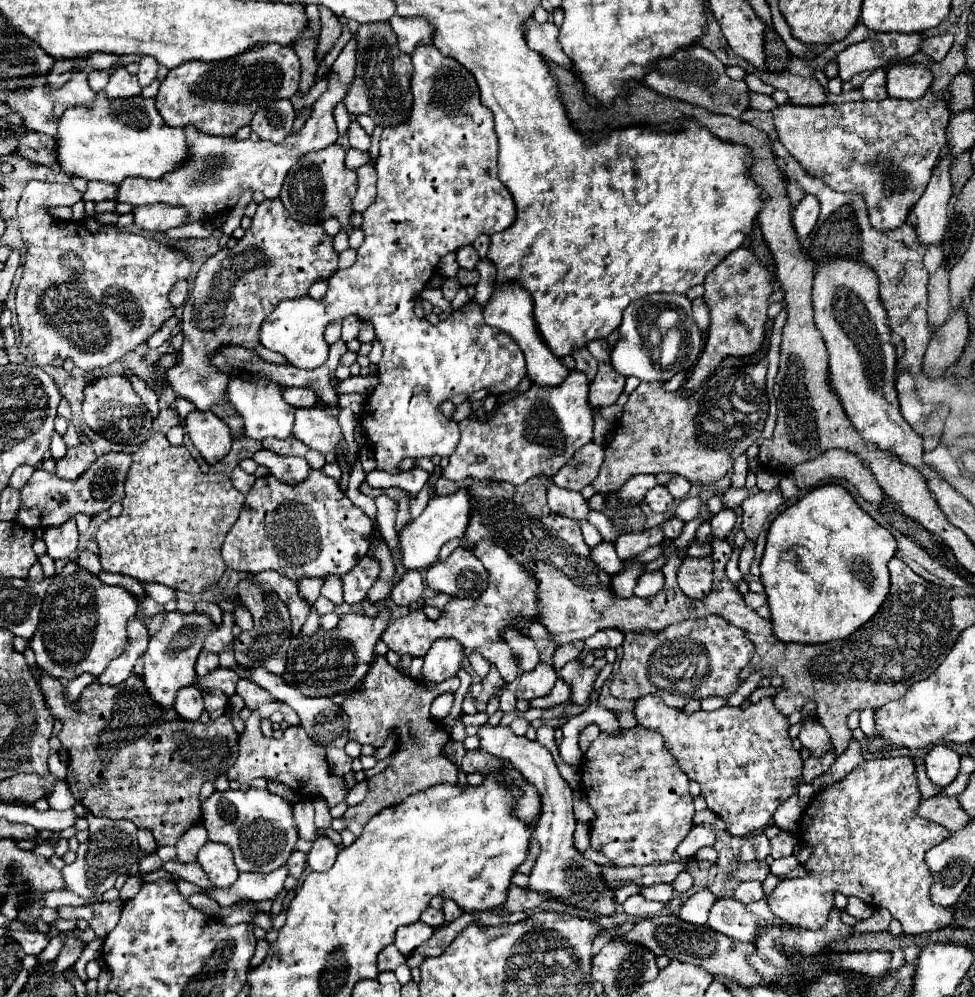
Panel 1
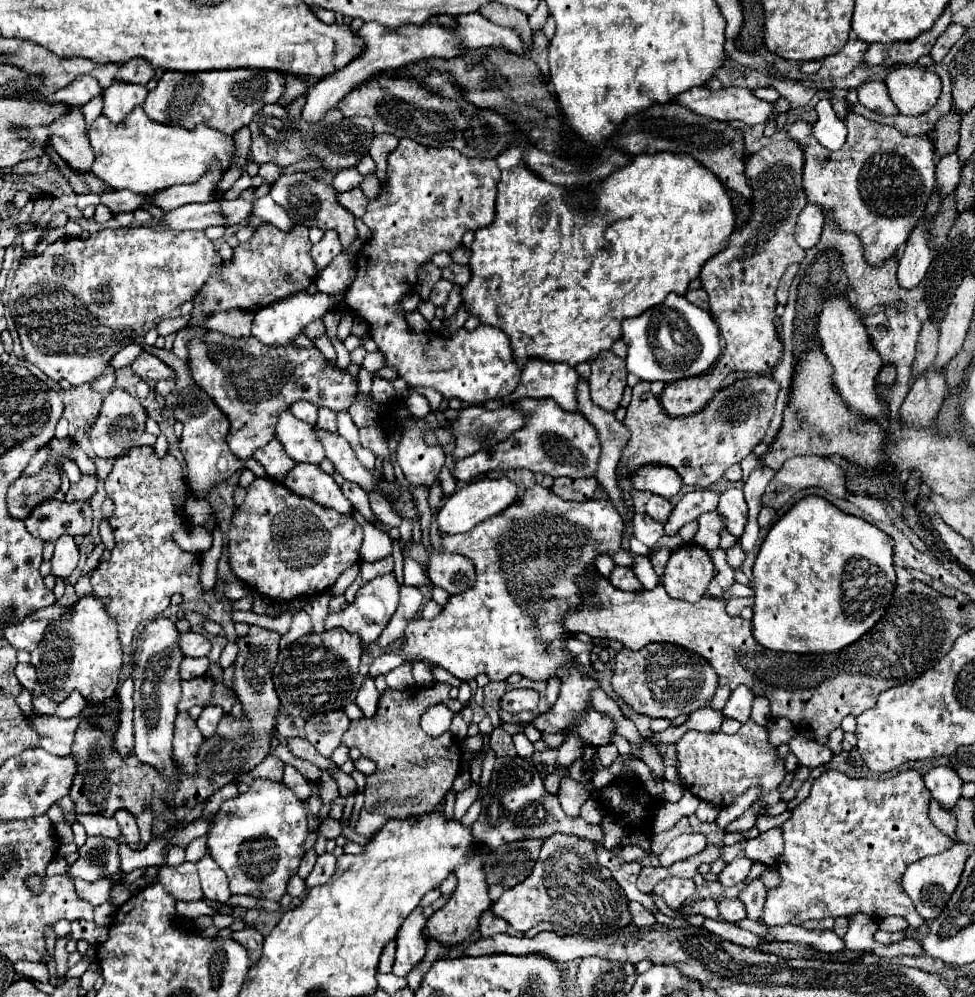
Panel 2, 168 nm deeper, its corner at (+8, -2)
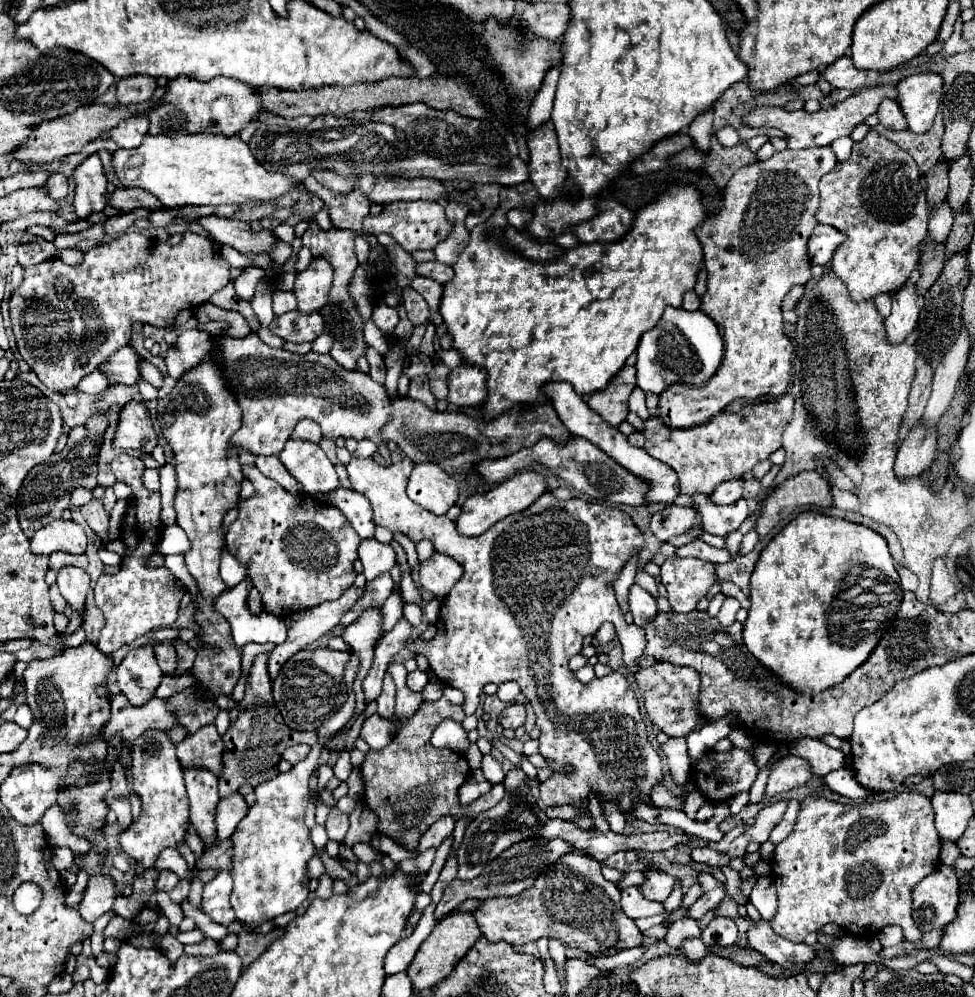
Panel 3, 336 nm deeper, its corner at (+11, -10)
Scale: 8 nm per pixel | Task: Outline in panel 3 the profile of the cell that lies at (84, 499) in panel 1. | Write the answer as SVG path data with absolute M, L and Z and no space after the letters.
M63 518L39 528L31 538L33 554L47 554L47 556L53 552L83 554L85 548L87 548L87 538L81 524Z

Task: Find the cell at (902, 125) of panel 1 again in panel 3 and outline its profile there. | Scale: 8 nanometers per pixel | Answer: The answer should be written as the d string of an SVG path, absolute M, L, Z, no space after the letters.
M869 130L861 142L855 142L851 156L845 162L837 162L835 168L821 178L819 210L815 216L817 222L829 224L845 236L845 242L833 254L831 268L847 284L851 298L855 302L891 290L899 290L911 278L913 270L917 270L919 246L927 238L927 220L929 220L929 206L923 178L913 158L909 158L905 150L897 148L893 142L889 142L875 130Z

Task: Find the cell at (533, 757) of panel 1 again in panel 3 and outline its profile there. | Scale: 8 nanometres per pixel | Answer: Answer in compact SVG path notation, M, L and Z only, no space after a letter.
M569 852L551 870L543 872L523 894L509 898L489 898L475 910L477 926L489 942L505 940L513 946L535 942L537 938L559 938L567 946L597 954L605 948L641 946L643 934L621 910L621 890L603 878L601 862L585 852Z

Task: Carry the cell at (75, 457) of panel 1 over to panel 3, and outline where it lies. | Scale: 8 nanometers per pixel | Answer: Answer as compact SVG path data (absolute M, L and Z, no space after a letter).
M93 498L91 502L81 506L81 514L85 518L85 522L103 538L107 540L107 530L109 530L109 514L103 510L101 500Z

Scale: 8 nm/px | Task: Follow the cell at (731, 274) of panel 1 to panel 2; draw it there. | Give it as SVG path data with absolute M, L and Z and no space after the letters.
M792 140L770 142L760 152L748 156L746 178L752 190L750 218L740 228L734 228L728 246L712 256L700 272L702 288L710 296L710 312L718 322L726 346L708 374L666 384L660 404L670 416L690 416L704 410L730 372L770 374L780 362L782 340L776 332L776 288L786 268L806 258L806 252L794 240L796 218L808 204L802 188L802 168L804 150Z

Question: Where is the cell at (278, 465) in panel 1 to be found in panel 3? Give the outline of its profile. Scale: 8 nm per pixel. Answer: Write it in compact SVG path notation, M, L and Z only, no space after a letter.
M337 488L333 492L327 492L323 494L323 500L325 504L341 510L361 538L373 538L375 522L369 500L361 498L361 494L347 488Z

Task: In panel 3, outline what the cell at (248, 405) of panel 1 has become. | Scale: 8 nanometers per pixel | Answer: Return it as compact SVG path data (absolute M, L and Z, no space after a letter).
M289 438L279 458L289 474L303 484L307 494L331 492L341 486L331 460L315 442Z

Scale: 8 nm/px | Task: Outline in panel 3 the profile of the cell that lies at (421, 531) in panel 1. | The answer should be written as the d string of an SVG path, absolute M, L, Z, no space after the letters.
M521 472L515 474L513 478L501 482L499 486L481 492L481 494L473 494L465 500L465 504L461 506L461 514L455 520L455 528L459 534L465 536L479 536L485 530L489 530L495 522L499 522L501 518L513 514L513 512L521 512L525 510L529 504L533 504L541 494L545 492L545 478L537 472Z

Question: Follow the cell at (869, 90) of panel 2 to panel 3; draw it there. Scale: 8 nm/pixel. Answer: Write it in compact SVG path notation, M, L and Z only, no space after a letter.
M885 98L877 110L877 118L881 122L881 126L885 128L891 128L891 130L905 130L907 128L907 122L905 122L905 116L899 108L899 104L891 98Z

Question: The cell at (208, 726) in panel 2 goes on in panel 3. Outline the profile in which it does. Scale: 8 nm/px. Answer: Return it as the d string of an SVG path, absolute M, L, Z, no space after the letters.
M215 724L201 726L195 734L185 736L185 740L177 744L177 758L181 760L181 766L185 766L185 762L193 762L193 766L205 766L217 776L221 774L221 754L223 742Z

